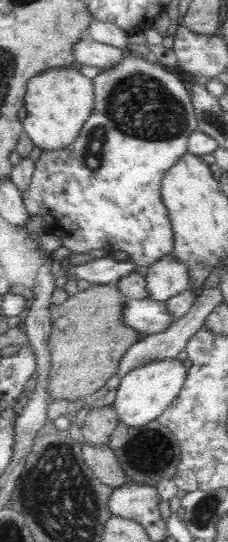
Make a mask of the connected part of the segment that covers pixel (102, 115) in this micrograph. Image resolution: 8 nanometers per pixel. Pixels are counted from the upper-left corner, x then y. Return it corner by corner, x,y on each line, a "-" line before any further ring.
138,49
134,53
128,52
126,58
114,68
104,68
100,74
93,78
96,85
95,107
93,115
86,121
82,132
74,143
68,147
58,150
44,149
36,160
35,175
31,181
30,187
25,191
24,205
28,215
36,216
42,219
42,229
47,237
57,237
62,241
71,254
85,254
90,250
104,250
110,253
122,251
128,258
132,259
140,266
151,267
162,257
170,255
175,248
175,233
173,232
173,222
169,216
169,209
165,206
163,200
162,182
165,180
166,172
178,163
178,160
184,158
189,151
189,138
198,128
197,110
194,108
193,96
188,94
186,84
178,78
178,75
171,73
166,66
162,64
148,62
141,58

